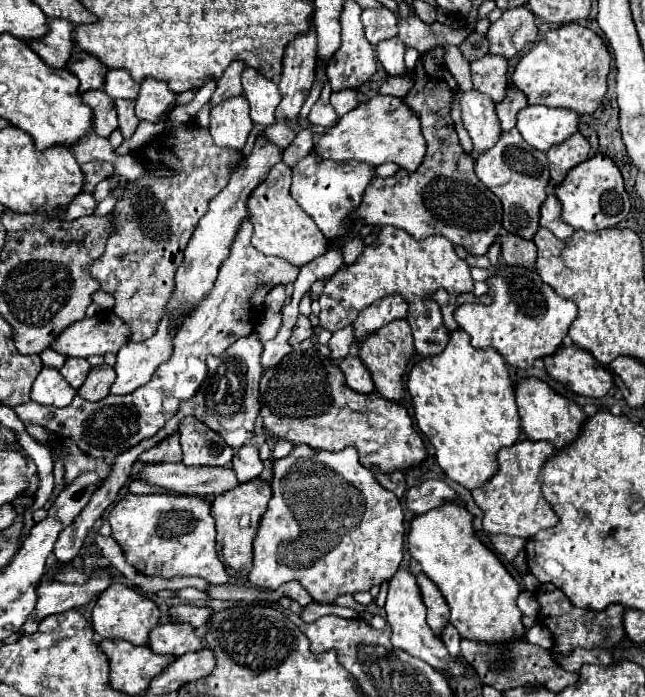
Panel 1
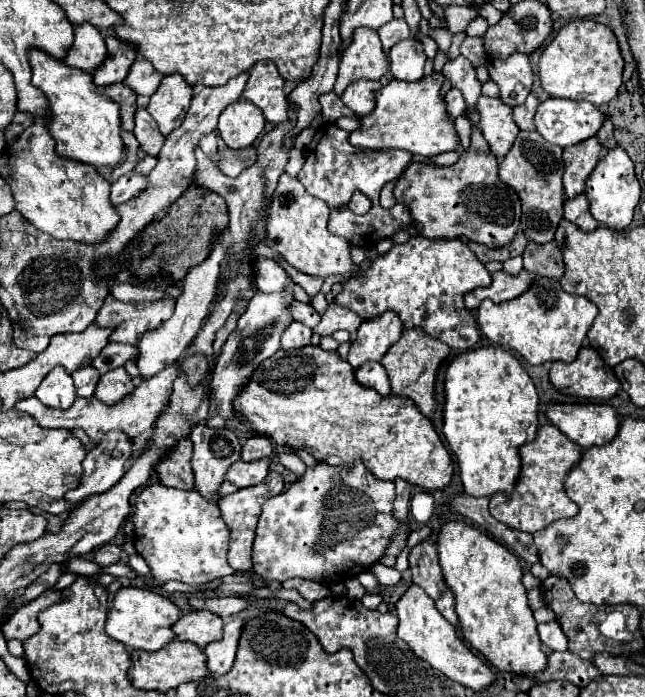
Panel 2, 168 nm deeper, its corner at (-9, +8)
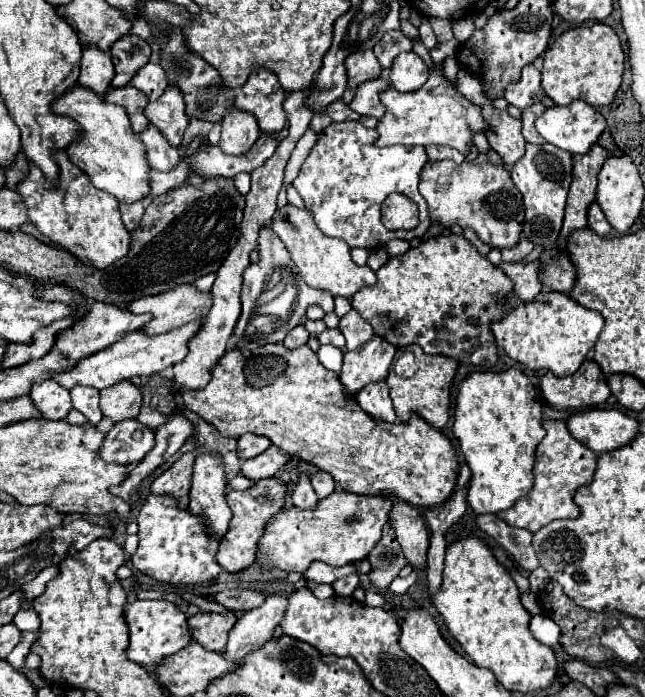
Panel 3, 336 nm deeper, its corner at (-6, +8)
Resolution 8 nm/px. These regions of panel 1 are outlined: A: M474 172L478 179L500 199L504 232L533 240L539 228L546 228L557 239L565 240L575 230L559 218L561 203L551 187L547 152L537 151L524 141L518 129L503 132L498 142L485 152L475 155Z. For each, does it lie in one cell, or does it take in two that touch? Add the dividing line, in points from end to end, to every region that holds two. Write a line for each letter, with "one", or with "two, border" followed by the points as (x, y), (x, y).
A: two, border (550, 188), (546, 191), (545, 199), (540, 205), (539, 227)

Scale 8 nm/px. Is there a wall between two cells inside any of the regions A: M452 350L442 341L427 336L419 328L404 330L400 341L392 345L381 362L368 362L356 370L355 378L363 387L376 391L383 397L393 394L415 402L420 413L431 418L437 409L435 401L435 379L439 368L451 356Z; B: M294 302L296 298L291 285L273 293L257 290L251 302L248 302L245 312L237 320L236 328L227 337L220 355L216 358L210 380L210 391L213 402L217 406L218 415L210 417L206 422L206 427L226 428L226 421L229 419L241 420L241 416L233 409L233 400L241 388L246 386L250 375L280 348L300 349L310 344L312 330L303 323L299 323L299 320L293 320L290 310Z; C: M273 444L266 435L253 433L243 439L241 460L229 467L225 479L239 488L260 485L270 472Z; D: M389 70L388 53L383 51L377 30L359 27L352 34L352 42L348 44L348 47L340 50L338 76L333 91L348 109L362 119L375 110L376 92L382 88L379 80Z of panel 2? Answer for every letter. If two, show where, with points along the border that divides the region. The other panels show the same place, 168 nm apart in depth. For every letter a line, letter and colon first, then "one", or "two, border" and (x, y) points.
A: two, border (381, 362), (388, 377), (392, 393)
B: two, border (293, 321), (284, 329), (280, 336), (281, 347)
C: two, border (271, 456), (248, 461), (241, 460)
D: two, border (378, 80), (355, 80), (340, 97)

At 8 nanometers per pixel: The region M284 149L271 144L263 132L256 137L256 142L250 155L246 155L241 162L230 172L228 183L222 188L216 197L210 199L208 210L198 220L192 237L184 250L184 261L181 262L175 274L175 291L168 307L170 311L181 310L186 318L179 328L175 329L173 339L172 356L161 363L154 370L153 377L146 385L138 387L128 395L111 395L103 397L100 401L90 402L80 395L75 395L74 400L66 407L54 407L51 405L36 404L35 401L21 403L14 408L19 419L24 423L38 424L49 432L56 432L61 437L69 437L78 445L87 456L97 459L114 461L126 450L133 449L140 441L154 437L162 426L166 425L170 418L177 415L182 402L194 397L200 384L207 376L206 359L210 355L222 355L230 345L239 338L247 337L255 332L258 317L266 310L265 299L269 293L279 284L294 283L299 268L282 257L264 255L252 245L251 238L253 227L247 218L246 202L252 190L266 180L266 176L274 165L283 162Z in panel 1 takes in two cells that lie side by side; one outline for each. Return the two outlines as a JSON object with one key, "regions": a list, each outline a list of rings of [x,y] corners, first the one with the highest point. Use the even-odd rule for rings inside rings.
{"regions":[[[[263,132],[256,137],[256,142],[250,155],[246,155],[241,162],[230,172],[228,183],[216,197],[210,199],[208,210],[198,220],[192,237],[184,250],[184,261],[181,262],[175,274],[175,291],[168,307],[170,311],[181,310],[186,315],[191,314],[206,293],[212,289],[223,261],[230,255],[230,246],[236,237],[242,221],[247,219],[248,211],[246,202],[252,190],[266,180],[266,176],[274,165],[283,162],[284,149],[271,144]]],[[[249,218],[244,219],[241,226],[239,226],[238,232],[236,232],[232,246],[230,246],[230,255],[223,261],[212,289],[206,293],[206,296],[191,311],[191,314],[186,315],[183,324],[175,329],[172,356],[154,370],[153,377],[150,378],[146,385],[138,387],[128,395],[109,394],[100,401],[94,402],[83,399],[76,394],[70,405],[62,408],[36,404],[32,400],[27,401],[14,408],[19,419],[24,423],[38,424],[49,430],[50,433],[56,432],[61,437],[69,437],[82,452],[86,453],[87,456],[95,457],[95,460],[106,459],[106,461],[114,461],[126,450],[133,449],[140,441],[154,437],[154,434],[158,433],[170,418],[177,415],[182,402],[192,399],[195,393],[198,392],[200,384],[207,376],[206,359],[210,355],[222,355],[239,338],[247,337],[250,333],[255,332],[258,317],[267,308],[265,299],[269,291],[276,285],[296,281],[299,268],[289,263],[289,261],[282,260],[282,257],[260,253],[252,245],[252,232],[253,227],[249,223]]]]}

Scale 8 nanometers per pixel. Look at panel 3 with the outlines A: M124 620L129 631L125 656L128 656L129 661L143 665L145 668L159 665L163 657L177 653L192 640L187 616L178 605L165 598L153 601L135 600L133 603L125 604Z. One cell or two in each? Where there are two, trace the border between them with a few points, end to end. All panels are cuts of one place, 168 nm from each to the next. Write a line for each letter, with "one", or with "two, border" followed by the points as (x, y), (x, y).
A: one

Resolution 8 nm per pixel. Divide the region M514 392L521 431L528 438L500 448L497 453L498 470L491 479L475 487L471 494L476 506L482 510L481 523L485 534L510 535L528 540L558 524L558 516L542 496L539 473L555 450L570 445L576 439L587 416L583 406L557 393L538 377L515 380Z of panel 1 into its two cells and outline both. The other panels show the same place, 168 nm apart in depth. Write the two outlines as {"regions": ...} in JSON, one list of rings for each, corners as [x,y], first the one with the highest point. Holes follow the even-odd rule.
{"regions":[[[[529,376],[515,380],[514,392],[521,431],[530,441],[547,441],[555,447],[555,450],[560,450],[566,445],[570,445],[580,434],[584,420],[587,418],[582,410],[583,406],[577,405],[569,397],[557,393],[542,379]]],[[[529,439],[499,449],[498,470],[491,479],[471,491],[476,506],[483,513],[481,523],[485,534],[510,535],[528,540],[558,524],[558,516],[542,496],[539,479],[542,466],[554,452],[555,447],[547,441]]]]}

